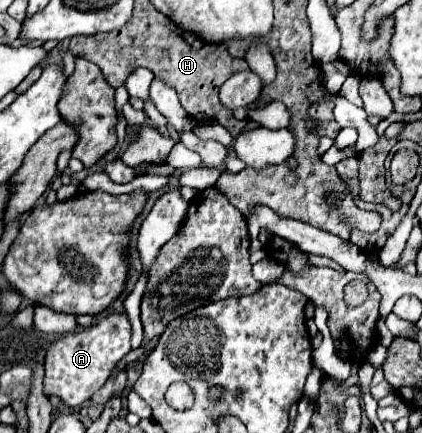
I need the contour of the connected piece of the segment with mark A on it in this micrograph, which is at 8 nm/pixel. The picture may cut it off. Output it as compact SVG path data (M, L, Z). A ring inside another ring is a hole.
M126 312L110 314L92 324L90 328L78 330L76 334L60 336L56 342L50 344L46 352L46 396L56 396L62 404L70 408L82 406L86 400L90 400L94 392L98 392L104 386L114 366L130 352L130 336L132 326Z

